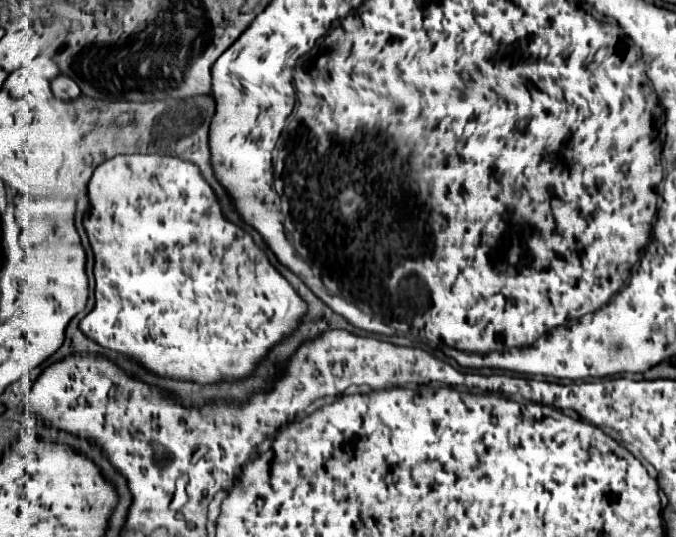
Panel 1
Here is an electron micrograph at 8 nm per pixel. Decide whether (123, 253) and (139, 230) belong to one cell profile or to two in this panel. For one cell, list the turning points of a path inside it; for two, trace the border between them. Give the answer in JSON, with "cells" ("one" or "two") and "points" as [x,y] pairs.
{"cells":"one","points":[[127,242]]}

